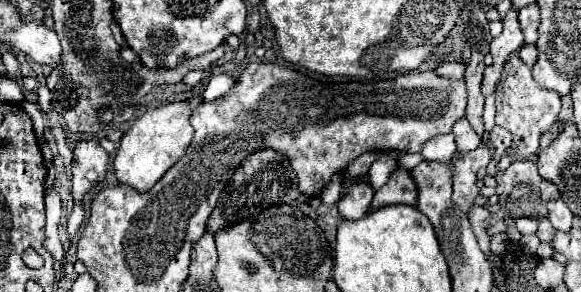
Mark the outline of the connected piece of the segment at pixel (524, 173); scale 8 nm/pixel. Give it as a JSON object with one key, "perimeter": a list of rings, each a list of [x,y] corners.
{"perimeter":[[[513,161],[505,171],[499,171],[495,175],[495,181],[501,185],[501,195],[499,195],[499,209],[513,217],[529,217],[529,219],[541,219],[547,215],[547,203],[553,199],[559,199],[559,191],[553,183],[543,179],[537,171],[537,165],[533,161]]]}

